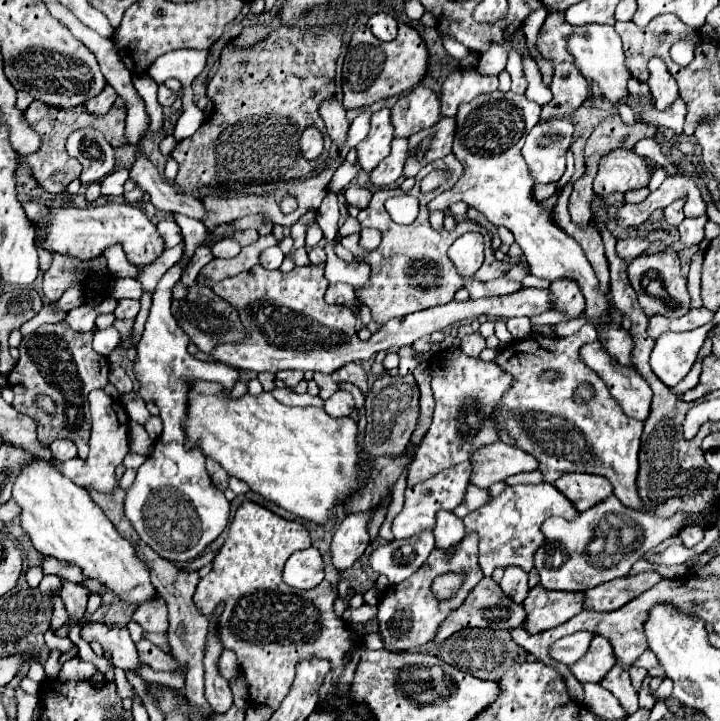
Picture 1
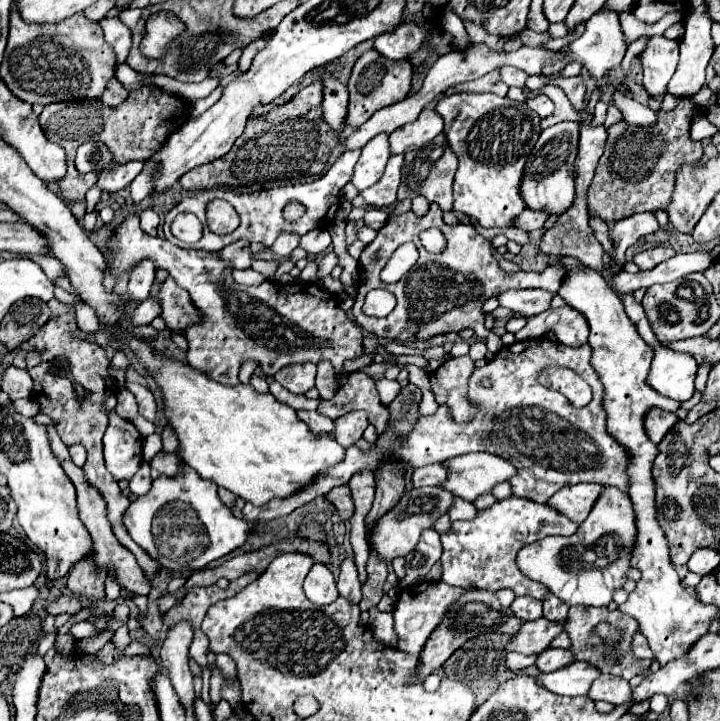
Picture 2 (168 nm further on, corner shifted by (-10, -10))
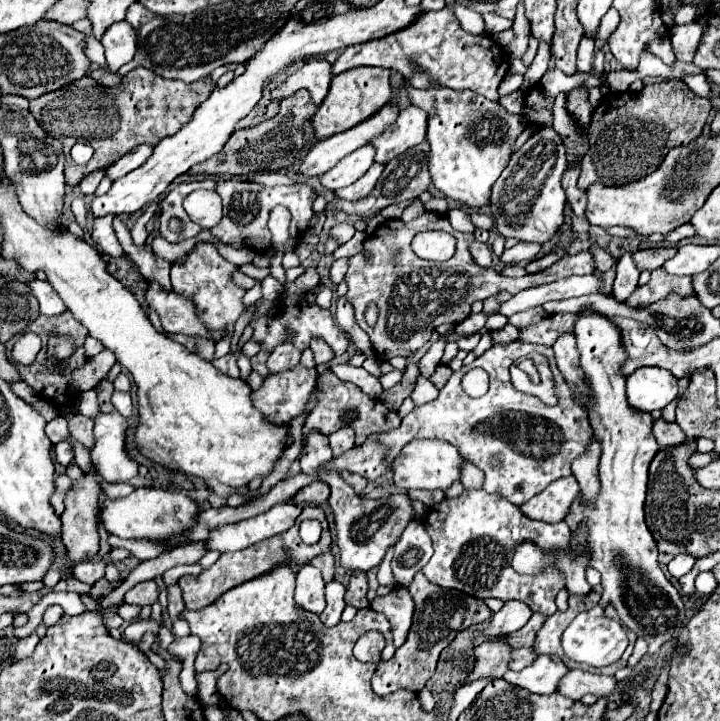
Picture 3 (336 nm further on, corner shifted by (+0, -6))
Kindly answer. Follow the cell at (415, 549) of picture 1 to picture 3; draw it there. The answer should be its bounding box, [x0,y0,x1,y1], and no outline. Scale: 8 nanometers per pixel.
[391,520,433,586]

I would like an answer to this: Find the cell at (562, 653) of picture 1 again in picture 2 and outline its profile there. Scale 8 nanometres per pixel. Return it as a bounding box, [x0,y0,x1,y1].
[537,648,575,672]

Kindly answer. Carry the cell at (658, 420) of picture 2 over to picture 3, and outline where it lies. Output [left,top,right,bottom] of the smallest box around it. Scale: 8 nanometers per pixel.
[653,418,687,448]

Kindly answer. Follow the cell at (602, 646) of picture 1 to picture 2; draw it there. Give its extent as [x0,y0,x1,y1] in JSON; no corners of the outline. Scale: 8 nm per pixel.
[539,662,599,696]

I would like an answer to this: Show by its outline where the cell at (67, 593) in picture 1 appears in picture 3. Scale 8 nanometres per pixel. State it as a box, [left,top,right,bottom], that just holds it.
[61,476,101,562]

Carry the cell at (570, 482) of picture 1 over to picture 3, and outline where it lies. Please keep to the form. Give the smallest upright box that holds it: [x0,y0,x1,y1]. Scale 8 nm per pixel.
[521,476,579,522]

